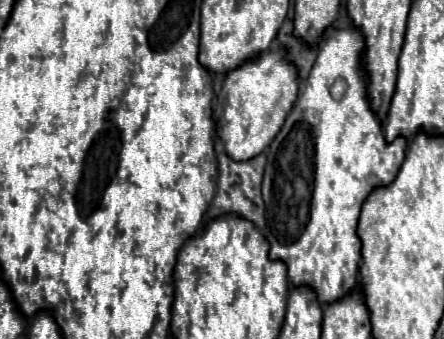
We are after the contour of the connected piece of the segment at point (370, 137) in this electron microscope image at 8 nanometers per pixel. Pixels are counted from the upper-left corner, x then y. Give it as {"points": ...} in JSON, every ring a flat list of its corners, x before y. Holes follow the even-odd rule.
{"points":[[348,27,346,31,332,31,326,37,326,41,320,45,316,63,304,83,300,97,296,99,292,111,286,117,286,123,266,151,268,165,262,183,266,227,262,229,262,235,270,243,270,259,282,261,288,267,290,287,312,285,312,289,320,293,322,305,340,301,340,297,346,297,358,285,360,239,356,235,356,225,360,209,376,187,390,185,396,179,406,151,404,137,398,137,390,145,384,141,382,125,368,105,366,75,360,67,362,49,362,35,354,27],[336,79,344,79,348,85,342,99,338,101,330,95,330,87]]}

